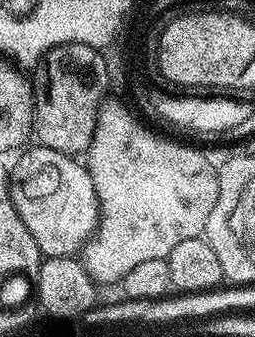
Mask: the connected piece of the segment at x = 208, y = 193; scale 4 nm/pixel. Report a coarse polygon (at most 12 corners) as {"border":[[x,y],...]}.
{"border":[[110,104],[84,153],[99,285],[199,239],[218,173]]}

